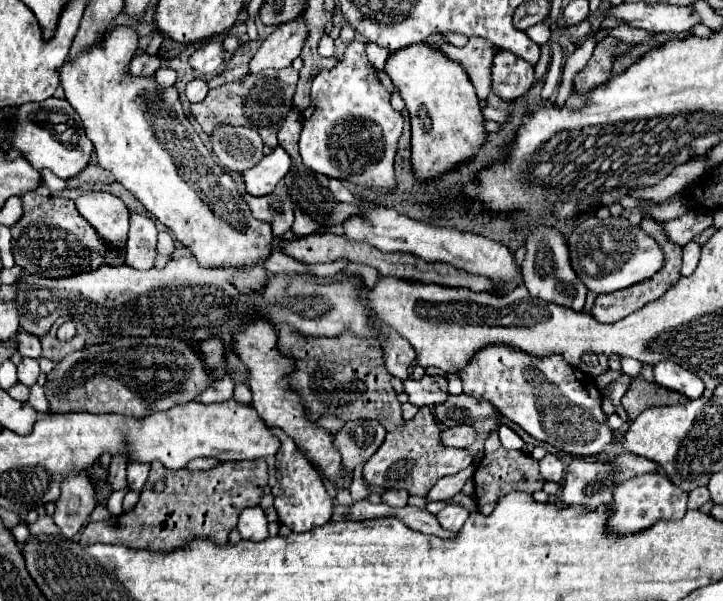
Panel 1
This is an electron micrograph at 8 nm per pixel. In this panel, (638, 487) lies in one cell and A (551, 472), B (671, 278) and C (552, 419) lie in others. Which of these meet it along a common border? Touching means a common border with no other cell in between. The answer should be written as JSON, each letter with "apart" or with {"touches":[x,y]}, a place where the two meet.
{"A":"apart","B":"apart","C":"apart"}

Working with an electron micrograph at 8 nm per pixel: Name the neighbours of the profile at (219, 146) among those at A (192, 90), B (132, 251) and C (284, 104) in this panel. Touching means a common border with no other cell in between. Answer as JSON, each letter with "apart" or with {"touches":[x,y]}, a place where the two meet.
{"A":"apart","B":"apart","C":{"touches":[239,125]}}

